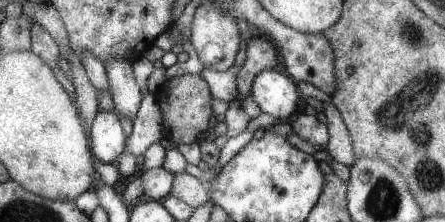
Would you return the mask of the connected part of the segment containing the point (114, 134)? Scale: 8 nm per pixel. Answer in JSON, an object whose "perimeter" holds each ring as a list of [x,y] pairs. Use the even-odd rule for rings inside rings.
{"perimeter":[[[97,111],[90,124],[93,156],[101,163],[113,163],[123,152],[126,135],[119,118],[109,111]]]}

